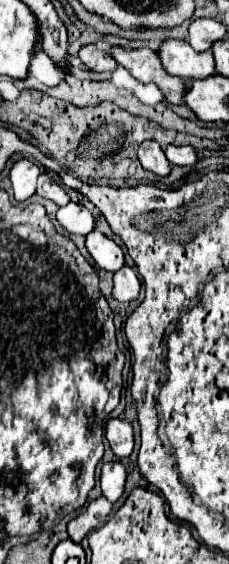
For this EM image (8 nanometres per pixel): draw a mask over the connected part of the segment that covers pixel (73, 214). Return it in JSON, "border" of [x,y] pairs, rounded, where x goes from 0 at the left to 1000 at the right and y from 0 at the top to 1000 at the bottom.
{"border":[[[319,356],[293,360],[284,367],[258,367],[249,392],[266,395],[266,402],[293,406],[293,413],[319,413],[319,417],[380,417],[406,406],[397,374]]]}

